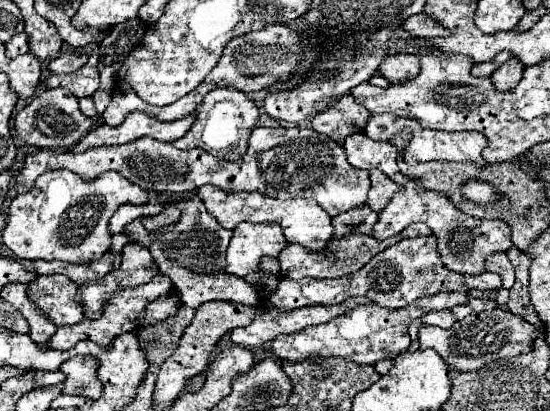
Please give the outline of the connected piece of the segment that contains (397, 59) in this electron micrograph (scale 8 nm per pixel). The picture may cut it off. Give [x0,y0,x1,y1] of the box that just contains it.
[379,53,419,81]

